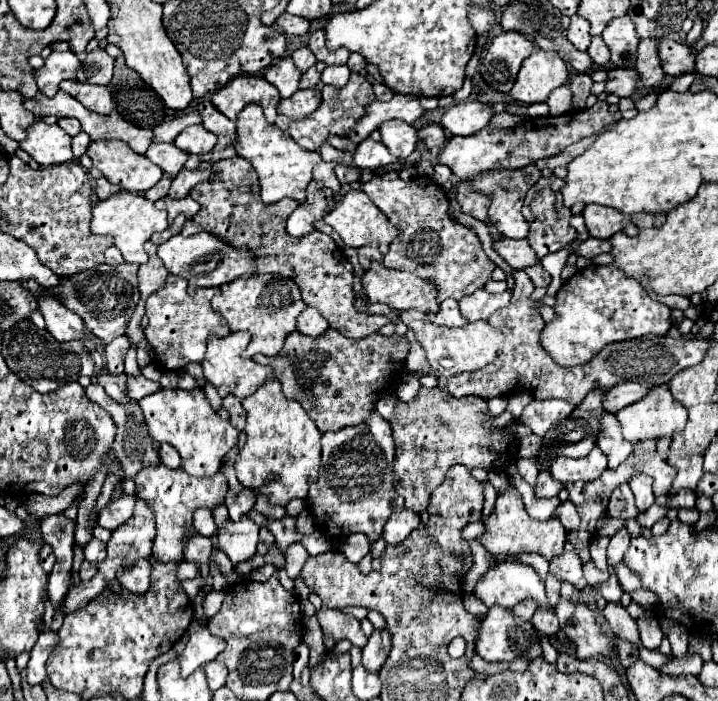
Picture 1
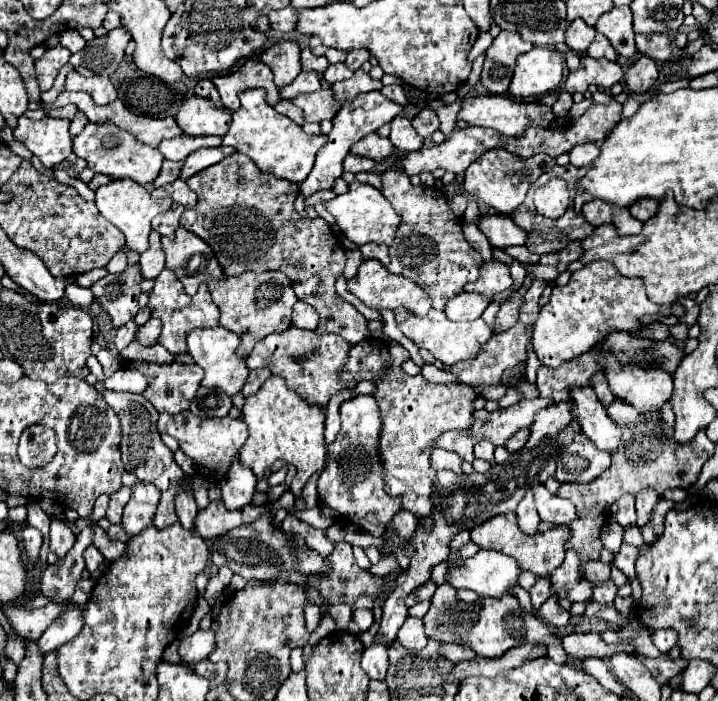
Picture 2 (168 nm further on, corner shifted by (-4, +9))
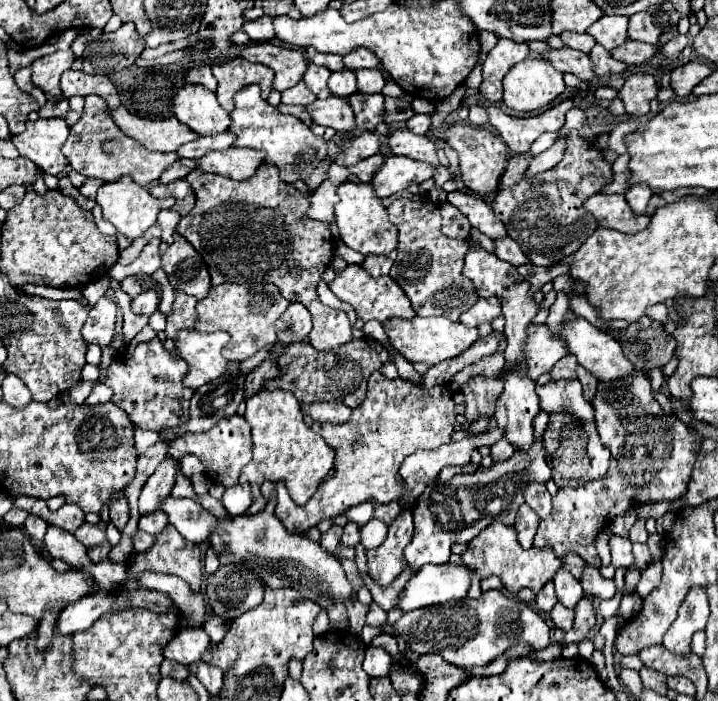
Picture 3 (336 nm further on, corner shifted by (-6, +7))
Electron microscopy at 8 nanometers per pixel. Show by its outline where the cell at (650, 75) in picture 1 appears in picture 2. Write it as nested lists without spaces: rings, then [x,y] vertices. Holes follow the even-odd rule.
[[[640,55],[638,61],[626,71],[626,87],[628,91],[632,93],[642,93],[642,91],[648,91],[660,77],[660,69],[658,69],[658,63],[648,57],[648,55]]]

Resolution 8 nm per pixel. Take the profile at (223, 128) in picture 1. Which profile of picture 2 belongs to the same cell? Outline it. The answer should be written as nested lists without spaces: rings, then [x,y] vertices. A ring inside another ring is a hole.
[[[202,79],[202,81],[198,81],[198,85],[196,85],[196,95],[200,95],[200,97],[206,97],[206,99],[210,99],[210,101],[214,101],[214,105],[218,105],[218,107],[222,107],[222,101],[220,101],[220,95],[218,95],[218,91],[216,91],[216,87],[212,85],[212,81],[210,79]]]

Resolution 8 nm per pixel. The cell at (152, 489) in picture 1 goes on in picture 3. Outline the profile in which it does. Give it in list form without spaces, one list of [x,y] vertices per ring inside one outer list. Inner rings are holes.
[[[154,511],[150,515],[144,515],[138,521],[138,529],[146,531],[150,535],[158,535],[166,525],[168,525],[168,519],[166,519],[166,515],[162,511]]]

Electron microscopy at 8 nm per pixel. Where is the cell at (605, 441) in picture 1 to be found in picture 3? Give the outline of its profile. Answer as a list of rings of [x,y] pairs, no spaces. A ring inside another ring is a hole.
[[[578,379],[548,381],[546,385],[536,385],[536,393],[540,397],[540,409],[546,413],[566,411],[576,415],[578,419],[594,417],[592,405],[582,397],[582,387]]]

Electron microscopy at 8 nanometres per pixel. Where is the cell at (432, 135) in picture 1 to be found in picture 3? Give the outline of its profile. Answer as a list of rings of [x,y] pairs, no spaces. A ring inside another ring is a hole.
[[[414,115],[412,119],[406,121],[406,129],[416,135],[426,135],[426,131],[430,129],[430,117],[428,115]]]

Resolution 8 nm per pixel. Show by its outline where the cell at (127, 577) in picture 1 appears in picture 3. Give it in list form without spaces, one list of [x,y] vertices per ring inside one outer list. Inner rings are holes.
[[[84,523],[80,525],[76,531],[74,531],[74,537],[84,543],[84,547],[94,547],[94,545],[100,545],[102,541],[106,541],[106,533],[104,533],[104,527],[106,523],[98,523],[98,525],[90,525],[90,523]]]

